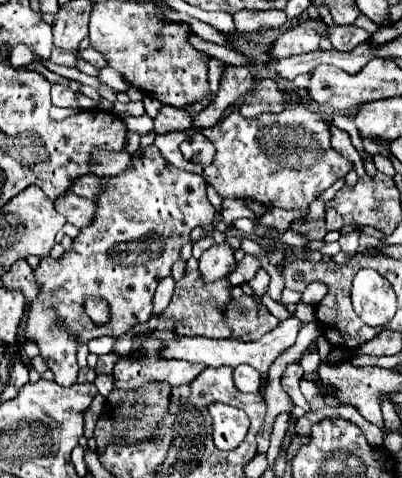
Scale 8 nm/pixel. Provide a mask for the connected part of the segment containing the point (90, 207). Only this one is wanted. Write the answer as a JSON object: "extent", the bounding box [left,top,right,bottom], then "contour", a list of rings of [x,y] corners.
{"extent":[55,193,97,229],"contour":[[[67,193],[61,199],[55,201],[55,209],[77,229],[89,227],[89,223],[93,223],[93,215],[97,211],[97,205],[89,199],[77,197],[75,193]]]}

